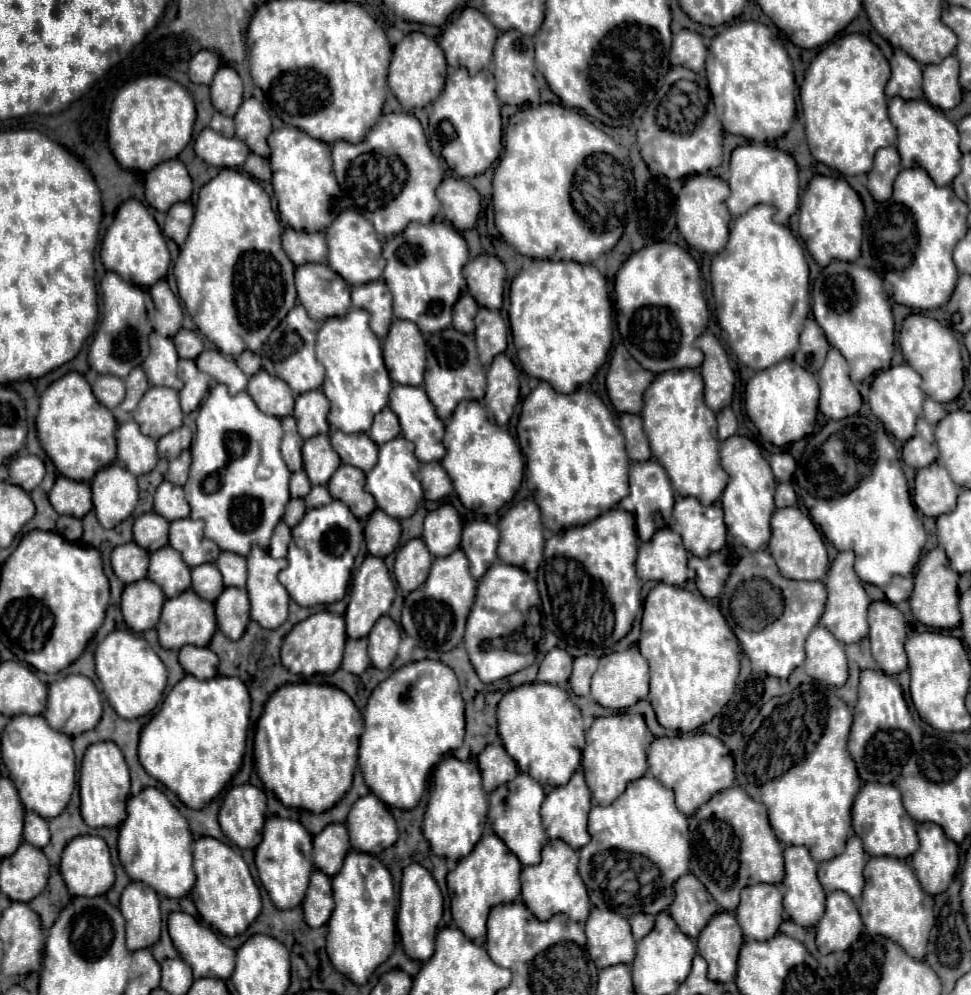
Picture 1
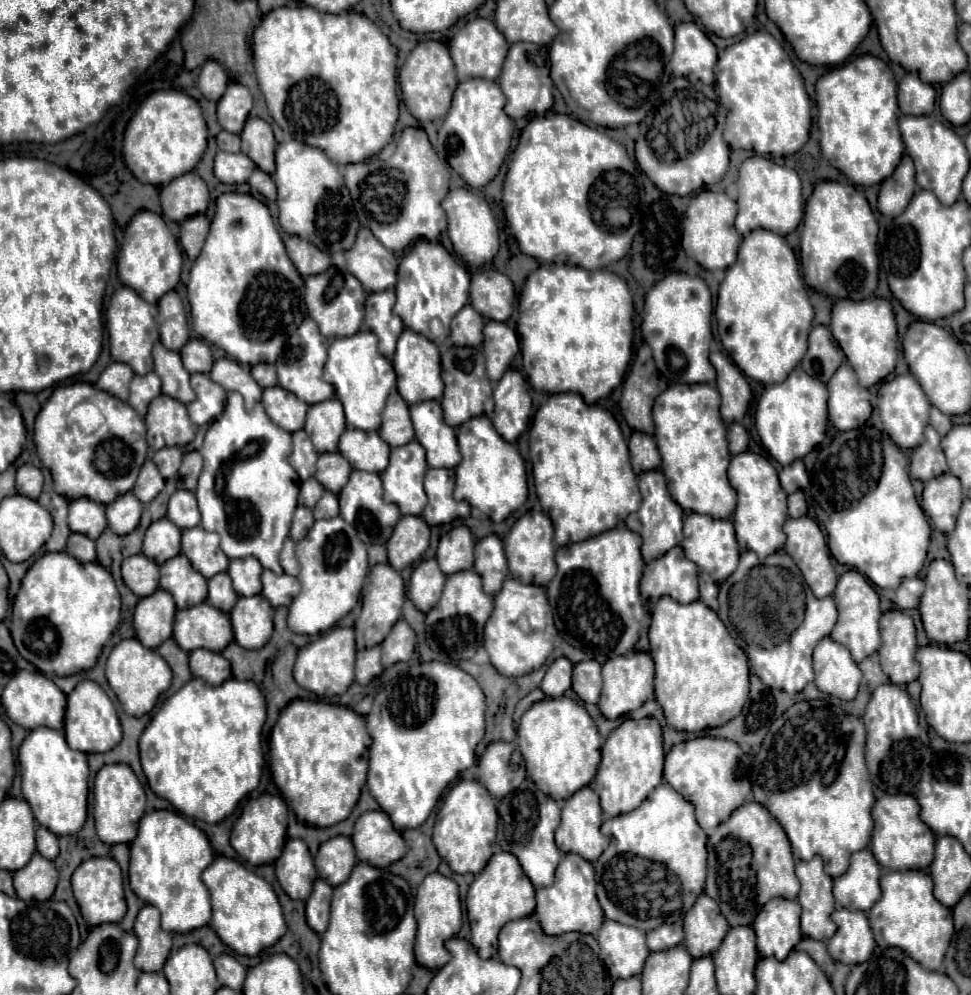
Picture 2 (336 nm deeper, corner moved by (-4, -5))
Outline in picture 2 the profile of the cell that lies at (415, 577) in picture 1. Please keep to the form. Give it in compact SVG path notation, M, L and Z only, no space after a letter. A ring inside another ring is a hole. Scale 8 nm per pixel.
M426 559L416 565L410 577L408 587L408 599L420 609L422 613L428 613L440 599L444 589L444 573L438 569L436 559Z

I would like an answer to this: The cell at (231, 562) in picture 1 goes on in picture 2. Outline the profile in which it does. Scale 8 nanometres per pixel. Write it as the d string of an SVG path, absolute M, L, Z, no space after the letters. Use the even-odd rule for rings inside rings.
M244 557L244 559L234 559L230 561L228 573L234 581L234 591L242 597L252 597L254 593L262 591L260 575L264 567L256 557Z

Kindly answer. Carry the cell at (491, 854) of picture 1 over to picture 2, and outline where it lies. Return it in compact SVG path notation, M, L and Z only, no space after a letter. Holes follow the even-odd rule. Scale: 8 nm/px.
M498 851L488 861L486 869L476 875L474 883L468 889L466 897L466 913L472 929L470 943L474 945L476 953L482 959L496 957L498 953L498 931L514 919L522 919L534 913L536 901L534 901L534 885L518 865L518 859L512 853Z

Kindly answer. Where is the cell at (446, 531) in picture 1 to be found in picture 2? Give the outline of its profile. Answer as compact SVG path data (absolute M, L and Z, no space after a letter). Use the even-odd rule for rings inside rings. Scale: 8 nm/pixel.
M466 525L454 527L440 539L436 561L446 575L474 567L474 537Z

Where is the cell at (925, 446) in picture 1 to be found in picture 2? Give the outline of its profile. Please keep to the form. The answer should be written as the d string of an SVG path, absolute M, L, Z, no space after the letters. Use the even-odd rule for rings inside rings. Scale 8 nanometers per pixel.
M926 427L924 435L926 435L926 441L912 453L910 475L926 483L942 473L948 473L948 465L940 447L940 435L932 427Z

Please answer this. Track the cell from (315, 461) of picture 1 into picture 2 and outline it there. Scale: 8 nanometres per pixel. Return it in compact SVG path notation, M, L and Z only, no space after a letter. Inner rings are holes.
M322 453L318 457L318 471L316 471L316 479L324 485L326 491L330 493L340 493L342 485L348 481L350 477L350 463L340 455L340 453Z

